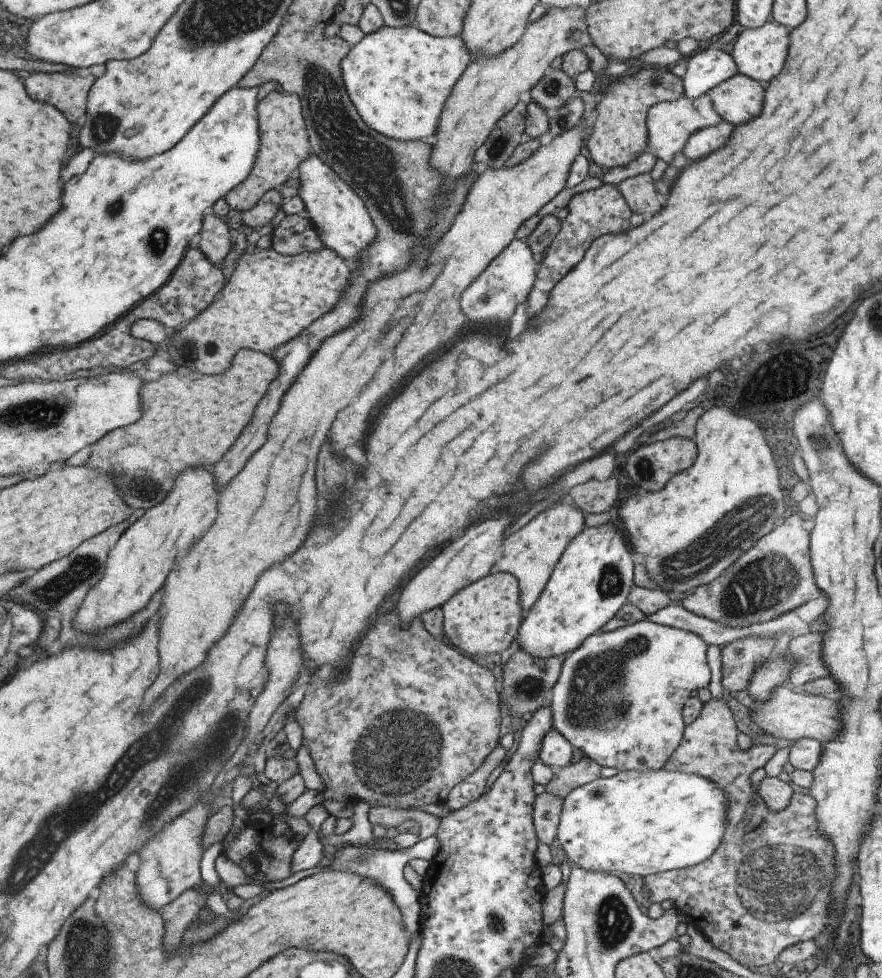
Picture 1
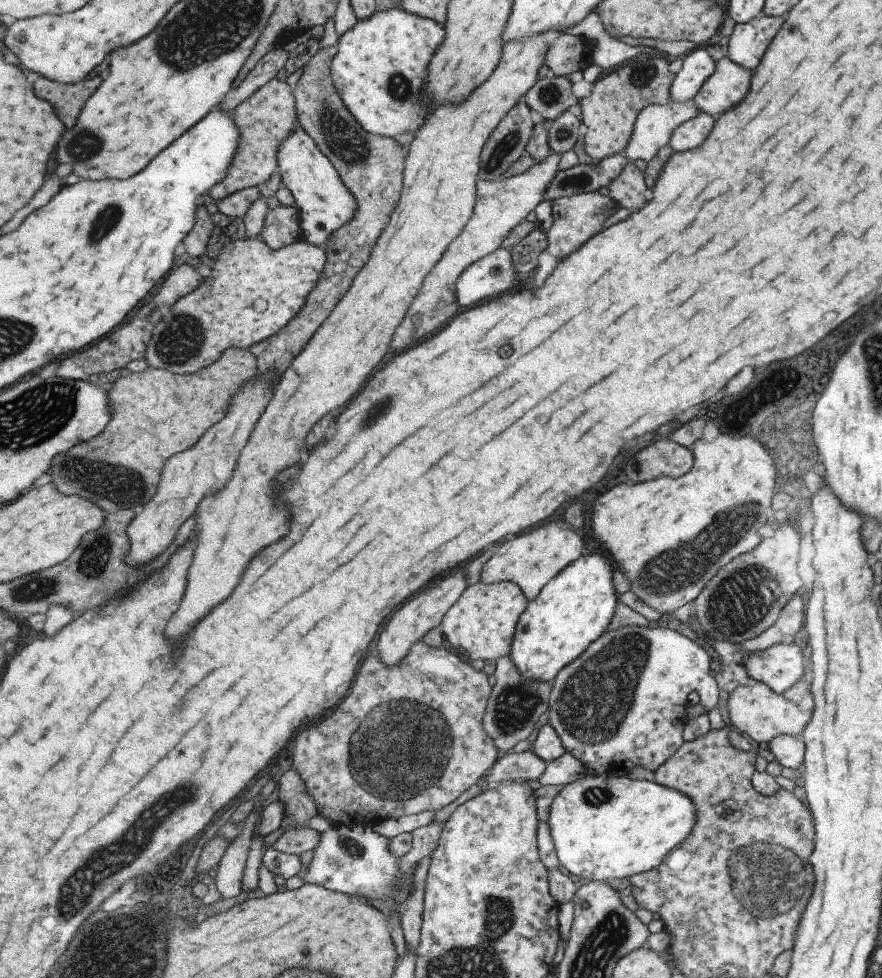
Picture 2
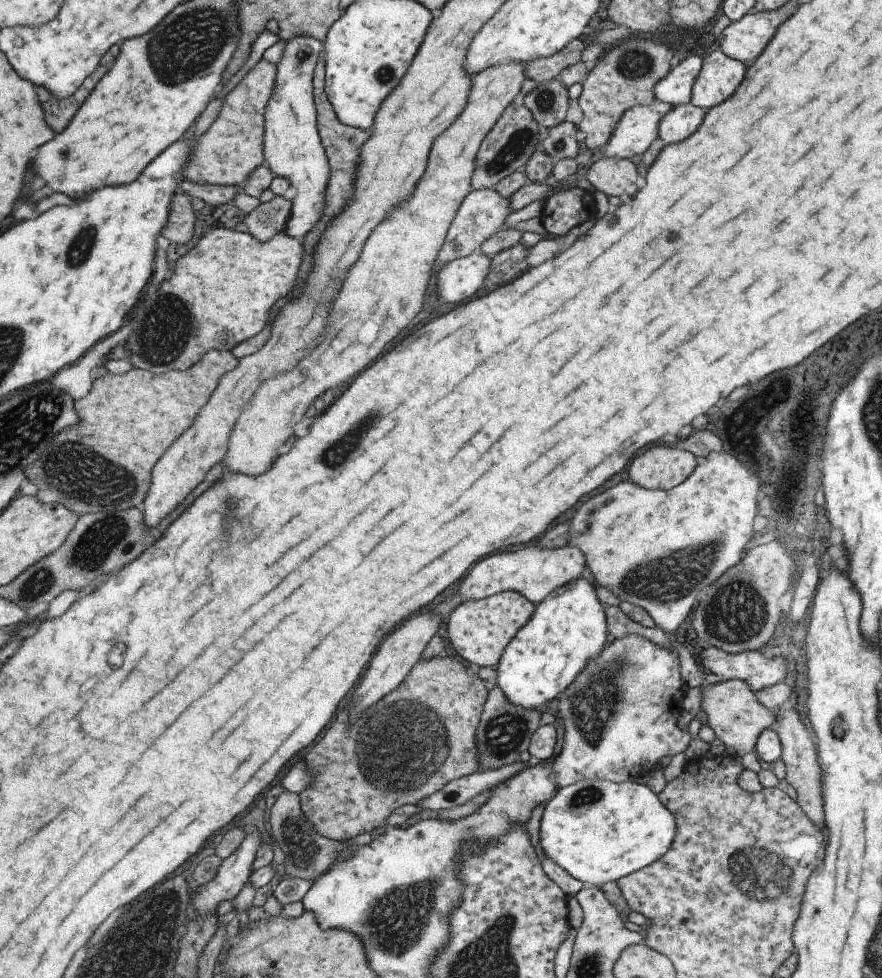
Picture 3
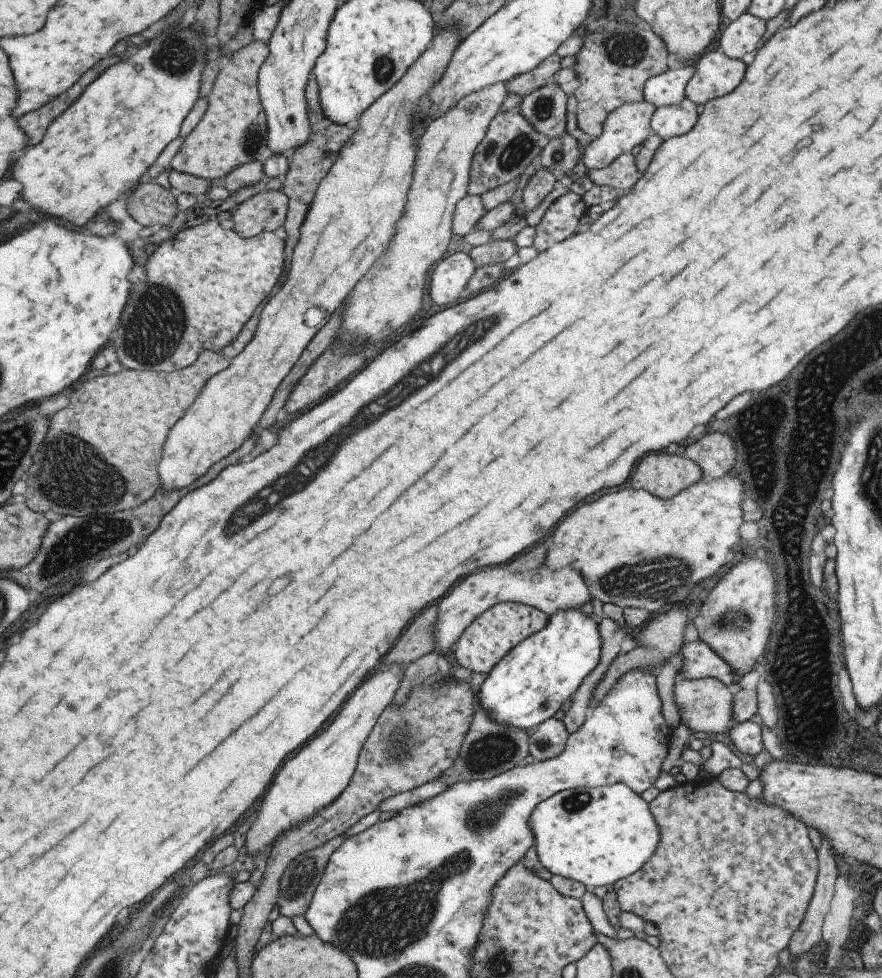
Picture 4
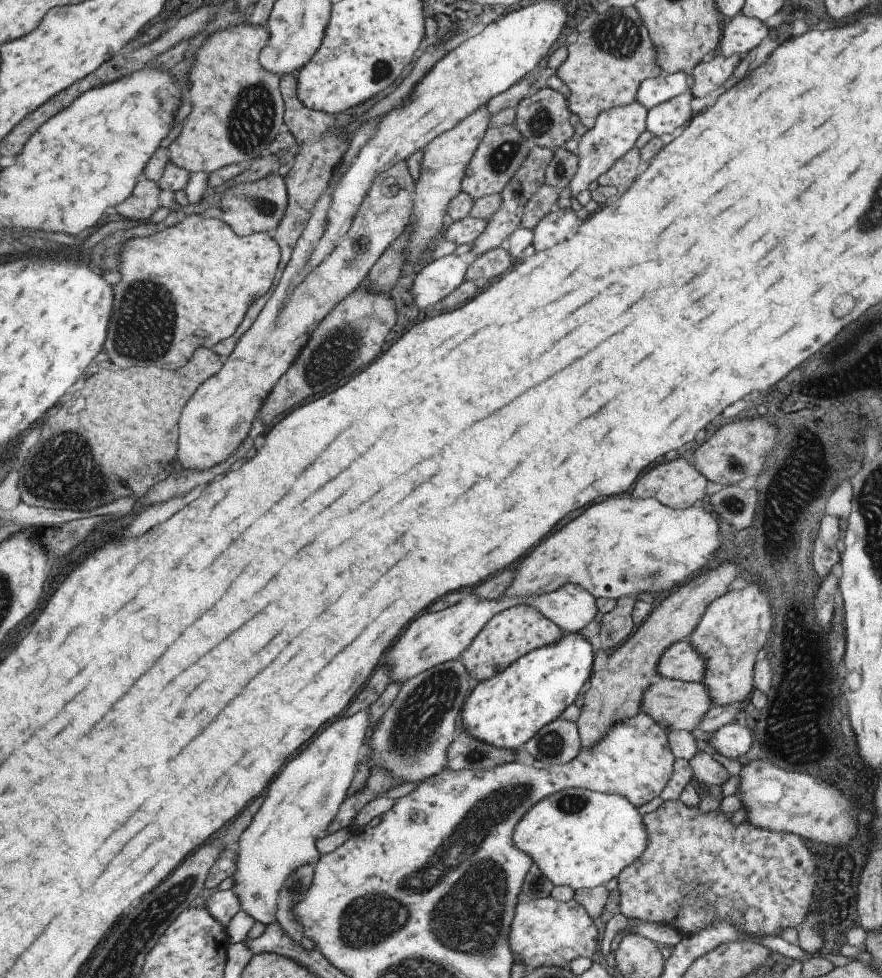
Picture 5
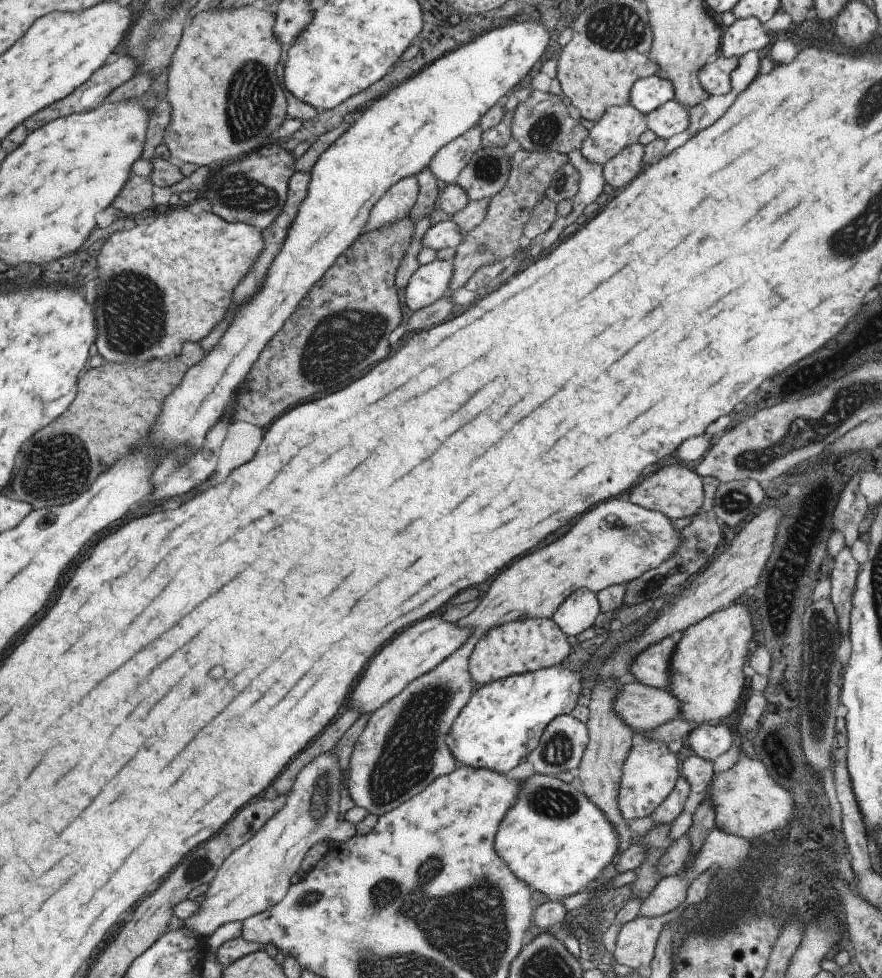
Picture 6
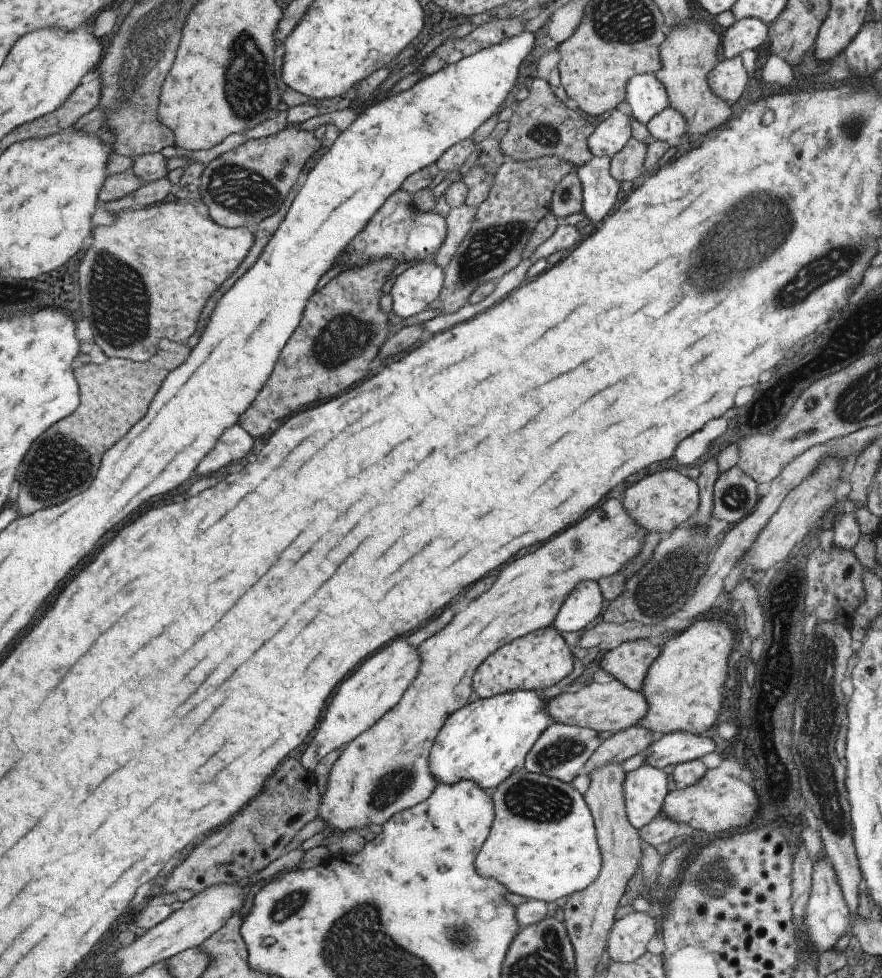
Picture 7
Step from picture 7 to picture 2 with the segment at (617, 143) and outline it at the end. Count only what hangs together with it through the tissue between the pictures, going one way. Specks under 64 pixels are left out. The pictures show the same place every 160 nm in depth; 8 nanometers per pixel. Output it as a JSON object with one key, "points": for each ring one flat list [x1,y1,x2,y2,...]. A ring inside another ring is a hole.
{"points":[[670,100,663,105,645,106,637,114,629,142,619,154,632,162,637,159,645,162,653,160,655,154,669,144,671,132,679,124,693,120,693,116,697,116,699,112,701,110,695,106,693,100,687,102]]}

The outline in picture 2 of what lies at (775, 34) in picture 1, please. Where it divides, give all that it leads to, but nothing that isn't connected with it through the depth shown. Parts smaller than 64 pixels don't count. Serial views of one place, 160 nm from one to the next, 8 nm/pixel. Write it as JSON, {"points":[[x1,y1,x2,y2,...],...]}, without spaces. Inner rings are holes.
{"points":[[760,13,757,14,757,16,753,16,753,20,749,20,749,22,745,24,736,23,727,42,728,58,747,71,757,68,759,60,761,60,763,54,765,54,765,50,767,50,771,43,771,39,777,34,779,28,781,28,783,20,784,18,782,16,769,17]]}

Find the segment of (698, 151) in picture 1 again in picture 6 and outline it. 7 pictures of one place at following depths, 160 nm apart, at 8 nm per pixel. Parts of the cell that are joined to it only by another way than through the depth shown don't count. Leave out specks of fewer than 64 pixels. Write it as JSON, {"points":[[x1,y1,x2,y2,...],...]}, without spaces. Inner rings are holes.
{"points":[[675,100,667,101,659,108,652,110,645,118,646,128,663,140,675,134,683,134,689,124,687,110]]}

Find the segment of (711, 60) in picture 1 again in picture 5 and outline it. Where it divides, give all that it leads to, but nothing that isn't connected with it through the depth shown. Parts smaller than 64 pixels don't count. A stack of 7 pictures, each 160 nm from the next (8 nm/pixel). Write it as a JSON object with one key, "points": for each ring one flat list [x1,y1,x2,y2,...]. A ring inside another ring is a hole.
{"points":[[683,72,663,73,657,77,643,80,637,88,635,101,649,111,651,107,685,93,688,86,689,80]]}

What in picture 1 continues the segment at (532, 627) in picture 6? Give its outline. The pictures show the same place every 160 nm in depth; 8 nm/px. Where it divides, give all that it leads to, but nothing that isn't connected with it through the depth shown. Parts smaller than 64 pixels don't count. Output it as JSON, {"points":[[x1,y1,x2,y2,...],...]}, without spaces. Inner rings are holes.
{"points":[[508,573,489,574,459,590,443,604,442,630,449,644,463,654,488,655,507,649,516,639,523,612,517,580]]}

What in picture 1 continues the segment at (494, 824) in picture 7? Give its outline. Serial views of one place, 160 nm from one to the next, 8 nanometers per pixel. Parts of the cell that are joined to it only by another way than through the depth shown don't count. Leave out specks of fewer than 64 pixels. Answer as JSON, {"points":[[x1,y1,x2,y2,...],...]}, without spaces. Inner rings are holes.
{"points":[[663,768,657,771,619,771,613,777,600,777,592,782,583,784,575,788,572,792,569,792,569,794,562,799,563,804,555,836,557,836,557,842,559,842,563,854,569,860,569,864,577,864,577,866,583,868,585,872,587,872,587,870,595,870,595,872,611,873,615,877,619,877,620,875,641,877,655,875,664,871,671,871,672,869,694,866,713,853,713,850,719,845,724,833,724,825,726,824,726,800,726,795,715,784,708,782,704,777,691,775,690,773,665,771]]}

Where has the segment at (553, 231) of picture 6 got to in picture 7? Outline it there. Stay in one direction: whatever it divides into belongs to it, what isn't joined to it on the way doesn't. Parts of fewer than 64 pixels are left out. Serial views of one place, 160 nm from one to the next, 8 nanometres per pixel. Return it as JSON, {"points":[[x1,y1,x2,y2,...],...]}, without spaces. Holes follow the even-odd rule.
{"points":[[591,157,588,163,575,168,582,190,582,211,596,226,599,226,599,222,609,214,620,190,620,182,611,176,609,165,610,157]]}

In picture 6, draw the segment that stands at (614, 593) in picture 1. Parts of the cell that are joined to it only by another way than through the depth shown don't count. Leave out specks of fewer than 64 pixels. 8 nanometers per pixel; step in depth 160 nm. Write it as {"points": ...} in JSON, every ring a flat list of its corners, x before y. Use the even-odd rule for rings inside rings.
{"points":[[560,666,508,676,477,688,445,735,445,744,454,762,500,775,511,772,517,764,524,762,547,723,556,716,570,714,575,708,581,690,579,673]]}

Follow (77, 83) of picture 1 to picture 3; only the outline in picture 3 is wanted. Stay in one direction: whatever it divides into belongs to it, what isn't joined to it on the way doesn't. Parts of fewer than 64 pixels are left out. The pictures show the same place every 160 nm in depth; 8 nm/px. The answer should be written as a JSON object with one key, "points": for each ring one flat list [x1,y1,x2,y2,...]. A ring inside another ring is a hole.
{"points":[[101,66,97,68,97,72,93,72,89,79,85,80,85,84,77,90,76,94,69,96,68,98,57,98,53,92,49,92,47,88,39,86,39,97,44,102,44,108,48,112,47,124,53,128,55,135,65,132,65,128,69,127,73,116,77,115,79,108,85,104,87,96,93,92,93,88,97,86,97,82,109,72,107,66]]}

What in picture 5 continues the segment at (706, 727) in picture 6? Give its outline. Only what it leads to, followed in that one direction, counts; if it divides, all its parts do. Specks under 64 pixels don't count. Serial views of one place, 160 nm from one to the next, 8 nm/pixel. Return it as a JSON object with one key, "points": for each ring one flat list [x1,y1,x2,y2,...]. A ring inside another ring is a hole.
{"points":[[733,722,713,731,706,746,727,759,739,759,750,749,751,743,752,733,747,725]]}

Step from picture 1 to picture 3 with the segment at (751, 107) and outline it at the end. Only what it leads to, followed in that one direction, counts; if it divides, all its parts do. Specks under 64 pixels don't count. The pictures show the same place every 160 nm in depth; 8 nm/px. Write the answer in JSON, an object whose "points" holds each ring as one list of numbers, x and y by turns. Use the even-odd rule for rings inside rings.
{"points":[[720,49,702,58,701,68,690,88,690,103,704,111,729,98,741,82,745,66,725,56]]}

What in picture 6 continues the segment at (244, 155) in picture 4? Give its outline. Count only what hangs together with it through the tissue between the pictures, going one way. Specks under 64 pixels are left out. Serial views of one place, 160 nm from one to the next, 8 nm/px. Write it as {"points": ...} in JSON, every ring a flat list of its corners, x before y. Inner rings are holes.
{"points":[[253,5,232,9,213,7,188,18,167,80,172,121,166,130,165,143,173,156,196,167,216,167,256,151,272,139,286,117,286,98,275,72,282,55,281,45,273,34,273,25,274,14]]}

